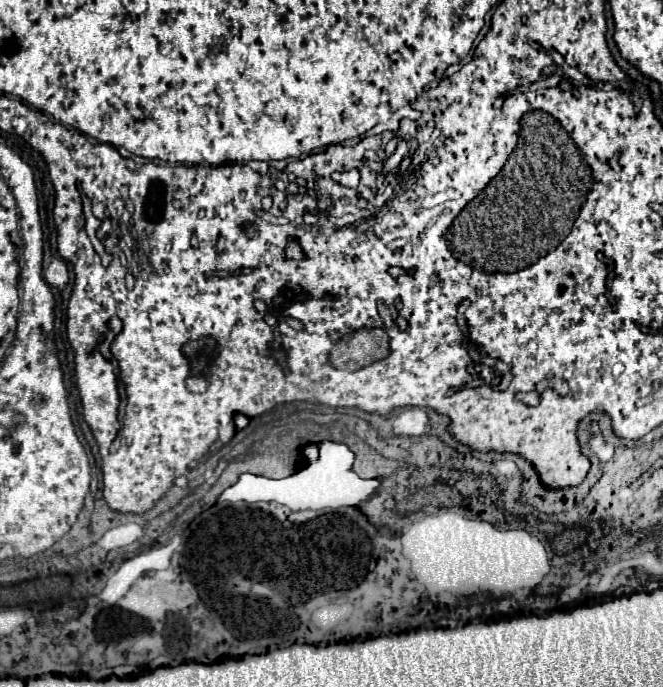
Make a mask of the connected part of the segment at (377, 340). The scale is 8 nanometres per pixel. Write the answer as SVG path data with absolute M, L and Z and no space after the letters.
M381 328L357 330L343 336L329 356L329 362L337 368L359 370L373 362L383 360L389 354L389 336Z

